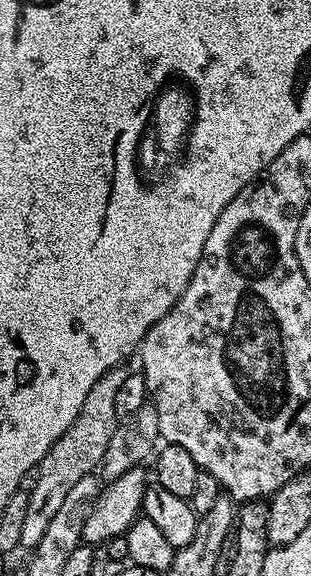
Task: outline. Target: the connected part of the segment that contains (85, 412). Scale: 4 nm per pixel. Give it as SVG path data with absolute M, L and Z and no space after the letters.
M118 366L112 368L107 374L103 374L103 378L99 378L99 382L95 382L95 386L91 386L91 390L87 390L87 399L83 402L75 422L61 435L59 442L55 442L49 447L47 454L41 459L40 464L37 465L35 469L37 481L34 482L33 488L30 487L28 489L29 501L27 502L27 515L25 515L23 521L22 549L32 550L36 548L39 538L43 538L43 533L47 531L47 525L51 523L51 518L55 518L55 514L59 511L59 506L63 506L63 498L67 498L67 494L71 491L71 486L75 486L75 482L79 482L79 478L90 475L100 465L106 453L107 444L111 441L119 423L115 412L115 398L118 396L119 386L122 386L130 373L128 367Z

